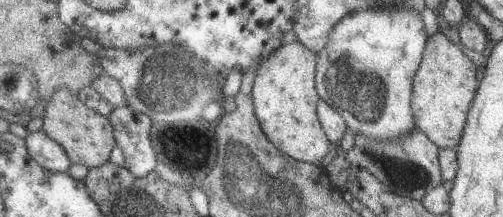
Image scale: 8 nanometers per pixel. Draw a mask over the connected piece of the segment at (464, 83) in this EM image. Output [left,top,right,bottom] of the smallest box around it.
[412,32,478,149]

